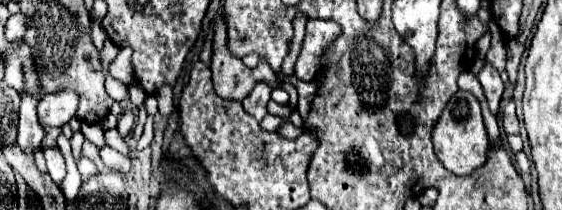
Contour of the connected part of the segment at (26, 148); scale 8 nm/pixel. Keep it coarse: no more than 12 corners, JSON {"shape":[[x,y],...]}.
{"shape":[[21,95],[17,145],[29,157],[41,147],[45,131],[37,103]]}

